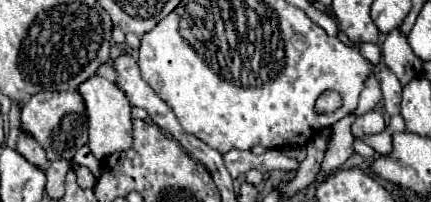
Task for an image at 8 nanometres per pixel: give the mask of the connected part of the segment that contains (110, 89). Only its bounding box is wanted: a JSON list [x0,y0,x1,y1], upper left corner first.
[77,76,133,160]

